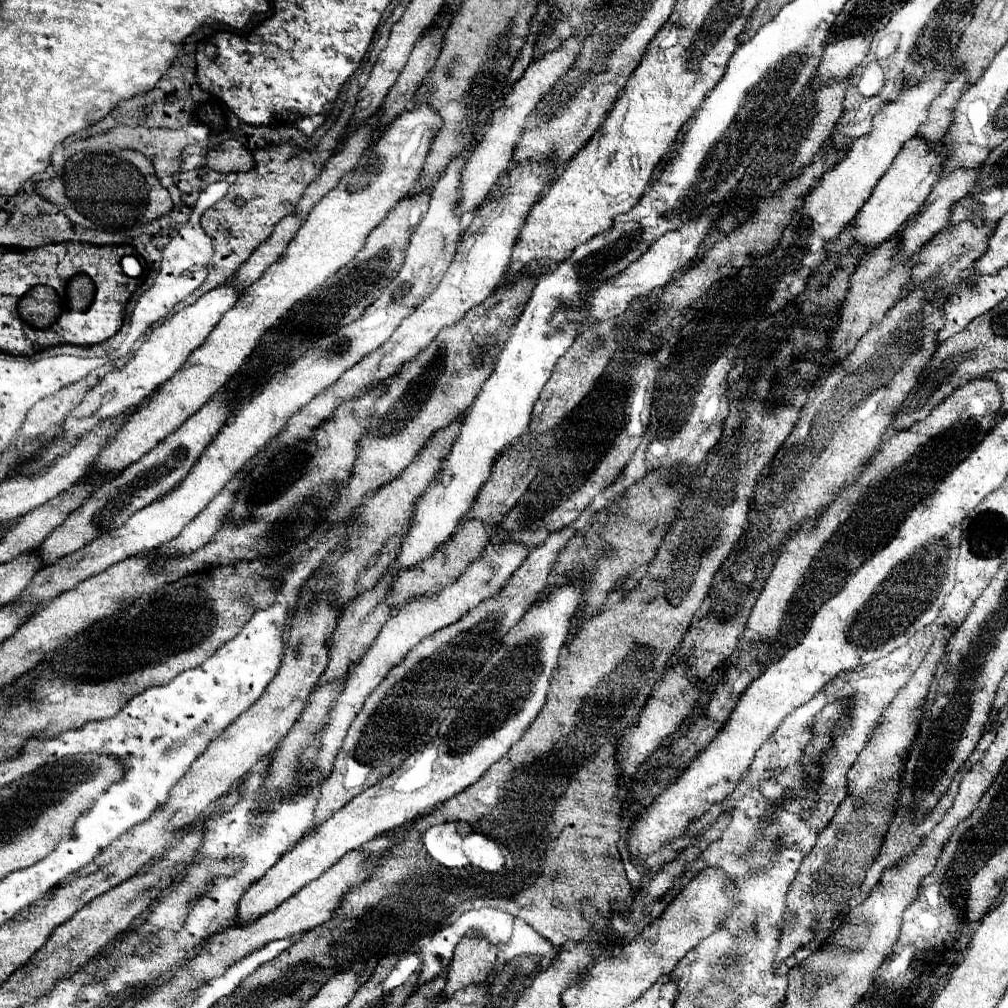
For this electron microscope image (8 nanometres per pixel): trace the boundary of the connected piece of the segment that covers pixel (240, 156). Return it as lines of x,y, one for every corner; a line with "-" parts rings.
237,139
223,141
207,153
207,167
221,173
249,171
253,165
255,165
255,159
251,151

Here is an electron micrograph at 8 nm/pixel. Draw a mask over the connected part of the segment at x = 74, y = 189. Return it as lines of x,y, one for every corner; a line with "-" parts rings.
137,151
77,153
67,161
61,177
41,181
37,191
47,201
55,203
73,223
85,229
109,233
151,223
173,209
169,191
163,191
153,163
143,159

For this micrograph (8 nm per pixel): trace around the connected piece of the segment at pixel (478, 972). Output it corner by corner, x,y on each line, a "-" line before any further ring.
469,931
455,947
447,973
447,993
455,993
471,983
481,983
497,963
497,945
483,939
477,931

